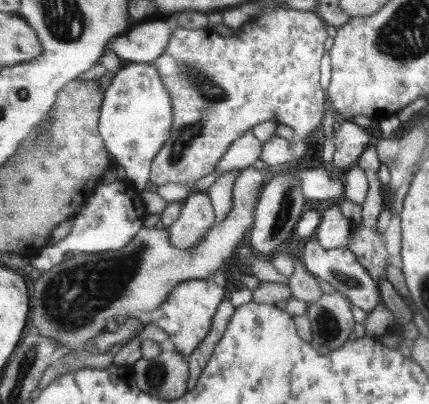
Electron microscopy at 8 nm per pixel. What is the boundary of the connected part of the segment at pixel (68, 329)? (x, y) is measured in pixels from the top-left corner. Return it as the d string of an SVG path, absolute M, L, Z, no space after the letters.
M251 166L243 168L235 179L227 216L223 216L221 222L212 223L201 242L189 250L179 250L171 245L167 228L142 225L133 239L119 250L74 253L33 281L33 315L29 313L27 323L32 321L38 333L62 343L64 352L61 354L64 354L69 351L68 347L77 347L102 334L109 319L115 315L158 310L178 283L187 279L208 279L216 269L229 263L237 245L247 237L252 226L263 178L262 170Z

